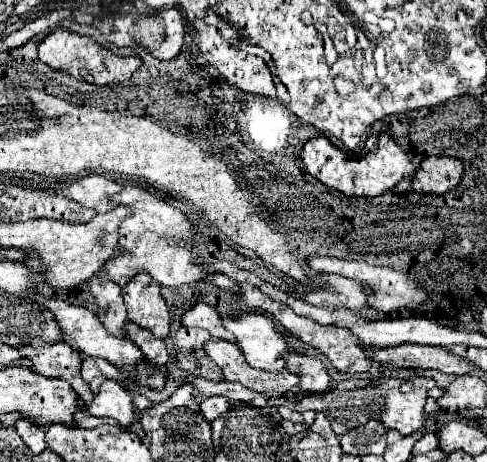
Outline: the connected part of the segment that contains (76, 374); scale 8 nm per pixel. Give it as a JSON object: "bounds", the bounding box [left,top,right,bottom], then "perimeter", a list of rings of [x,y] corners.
{"bounds":[18,343,94,407],"perimeter":[[[54,343],[48,347],[40,347],[36,351],[30,345],[20,345],[18,351],[22,353],[22,357],[32,361],[32,369],[36,373],[68,381],[82,399],[84,407],[88,407],[88,403],[94,399],[88,383],[80,377],[82,357],[80,353],[76,353],[76,349],[68,347],[66,343]]]}

